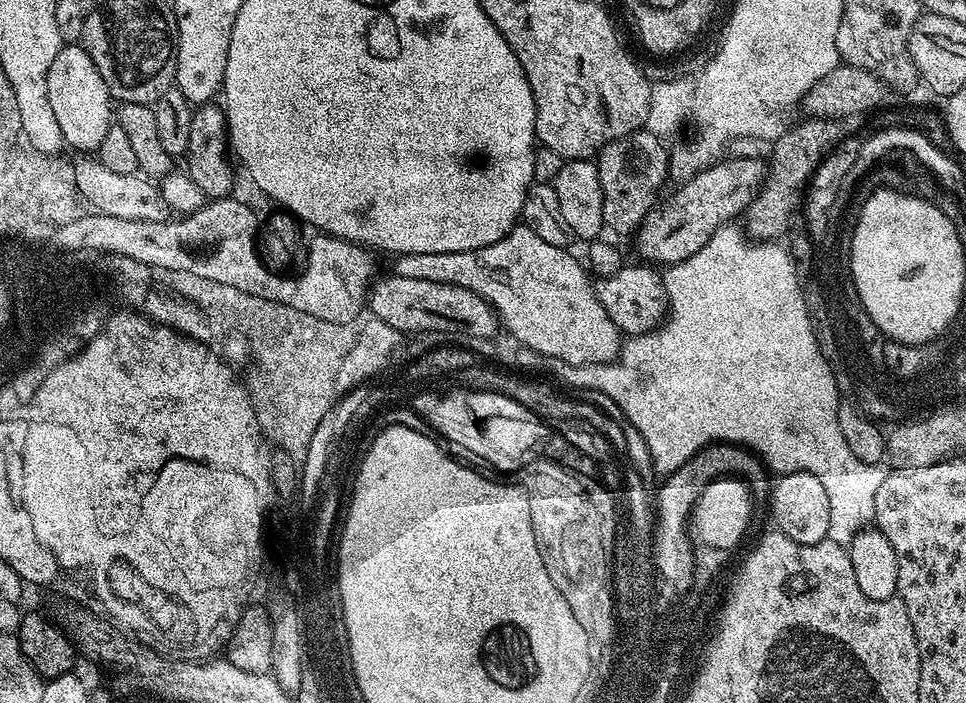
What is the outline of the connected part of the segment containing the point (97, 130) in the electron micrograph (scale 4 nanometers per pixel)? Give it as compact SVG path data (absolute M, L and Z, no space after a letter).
M79 43L64 44L58 58L50 62L48 93L50 110L54 110L54 118L58 122L58 130L62 130L65 145L77 153L85 154L100 149L102 138L106 138L106 130L110 130L114 123L114 101L90 54L86 54Z

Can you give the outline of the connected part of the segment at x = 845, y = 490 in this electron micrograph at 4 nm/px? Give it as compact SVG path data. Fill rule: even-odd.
M725 226L719 228L708 239L708 244L698 250L690 258L686 258L680 264L673 264L663 273L664 285L668 287L668 299L670 301L670 311L660 327L651 331L643 332L640 336L631 337L630 344L636 348L625 347L621 351L618 359L611 364L560 364L560 376L568 384L573 384L576 388L582 388L587 391L600 391L606 394L612 402L620 408L620 416L623 417L629 425L637 428L638 432L645 439L646 446L649 447L650 458L652 459L651 467L660 471L660 474L667 474L678 470L695 456L699 448L705 448L707 444L717 442L727 442L730 444L743 444L745 448L751 448L765 465L773 473L783 474L785 472L809 472L822 482L826 489L826 494L830 494L830 530L828 539L835 544L849 545L852 540L865 528L869 527L874 520L874 498L878 494L878 486L882 486L886 475L885 469L878 464L867 464L858 458L854 458L854 450L848 444L844 431L840 425L842 415L842 393L836 385L836 376L832 373L832 368L825 359L821 357L821 352L816 349L816 344L811 344L811 333L809 331L808 320L805 320L804 305L801 304L800 298L794 298L794 294L786 294L784 290L780 292L780 306L796 306L800 304L798 312L792 310L792 314L786 310L780 310L780 328L776 322L776 312L774 312L774 286L772 286L772 266L784 266L780 270L786 270L790 266L786 261L784 252L779 248L765 247L761 242L753 242L743 231L740 232L736 226ZM640 348L668 348L668 356L644 356Z

